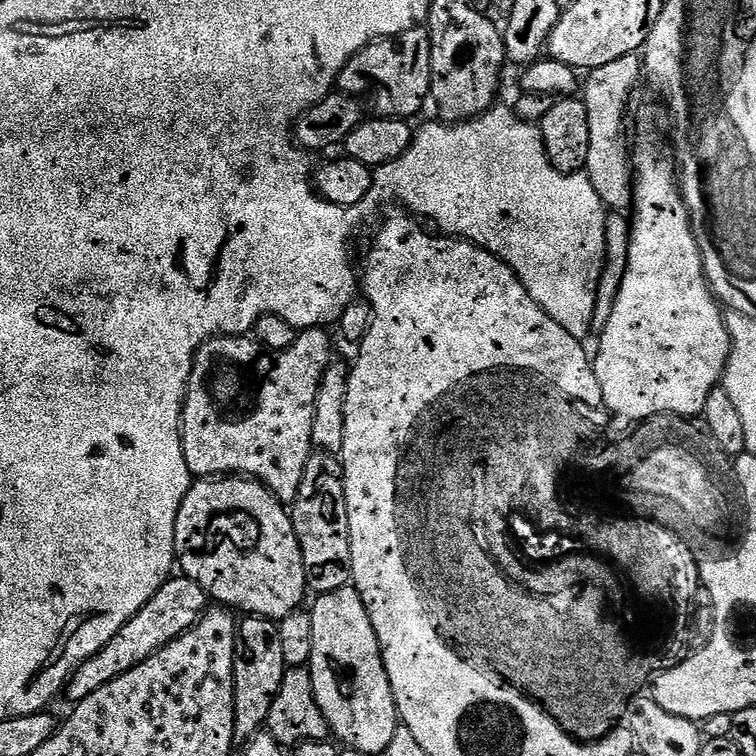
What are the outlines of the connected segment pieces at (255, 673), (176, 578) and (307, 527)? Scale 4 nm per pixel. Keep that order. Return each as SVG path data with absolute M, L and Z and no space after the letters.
M245 615L237 623L234 646L234 734L237 741L251 740L267 725L270 706L274 706L285 671L279 623L265 616Z
M183 574L173 575L156 591L154 598L150 598L150 602L146 602L146 606L142 606L142 610L138 610L138 614L134 614L134 618L130 618L130 622L126 622L126 626L122 626L106 646L102 646L102 650L98 650L98 654L86 658L72 671L66 685L66 696L72 702L79 702L94 694L94 690L102 690L102 686L114 682L114 678L126 674L126 670L132 670L174 642L174 638L190 631L209 607L209 598L198 582Z
M313 451L310 459L306 462L306 470L302 474L302 486L298 486L298 494L290 505L290 515L292 517L292 525L294 526L294 534L298 538L298 546L302 550L302 562L306 566L306 582L308 583L309 593L319 594L321 592L333 592L339 588L347 588L352 584L352 559L350 558L350 518L346 510L346 490L344 489L344 466L343 463L333 453Z

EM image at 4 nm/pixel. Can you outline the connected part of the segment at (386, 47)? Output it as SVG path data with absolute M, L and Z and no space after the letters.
M427 27L411 28L397 36L386 36L382 40L373 40L366 45L340 72L338 88L343 95L365 98L377 108L380 116L394 116L397 118L413 118L420 112L424 100L429 99L432 90L432 39Z

